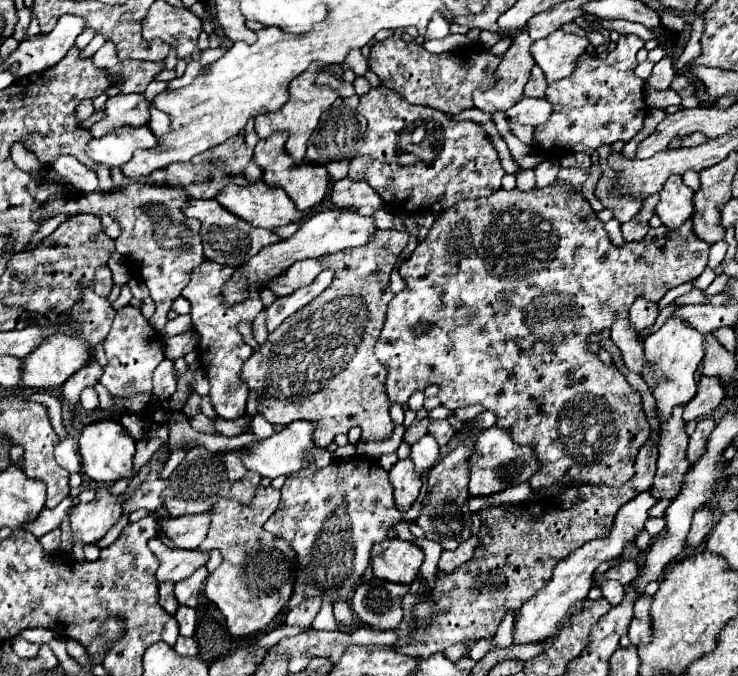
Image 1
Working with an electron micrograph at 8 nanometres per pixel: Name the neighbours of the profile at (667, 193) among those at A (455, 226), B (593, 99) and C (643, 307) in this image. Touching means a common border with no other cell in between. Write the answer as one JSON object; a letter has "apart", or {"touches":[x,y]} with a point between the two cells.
{"A":{"touches":[676,227]},"B":"apart","C":"apart"}

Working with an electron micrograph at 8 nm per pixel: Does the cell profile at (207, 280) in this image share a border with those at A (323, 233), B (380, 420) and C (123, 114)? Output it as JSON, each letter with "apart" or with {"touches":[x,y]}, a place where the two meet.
{"A":{"touches":[246,289]},"B":{"touches":[243,372]},"C":"apart"}

